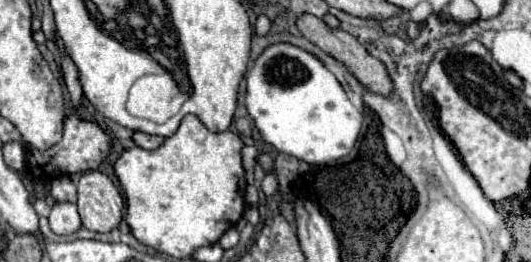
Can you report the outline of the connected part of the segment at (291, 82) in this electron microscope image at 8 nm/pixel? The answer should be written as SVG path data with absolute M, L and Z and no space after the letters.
M293 44L269 46L253 64L247 78L247 112L265 142L277 152L297 156L309 164L325 164L351 152L363 114L351 104L335 74L313 54Z

